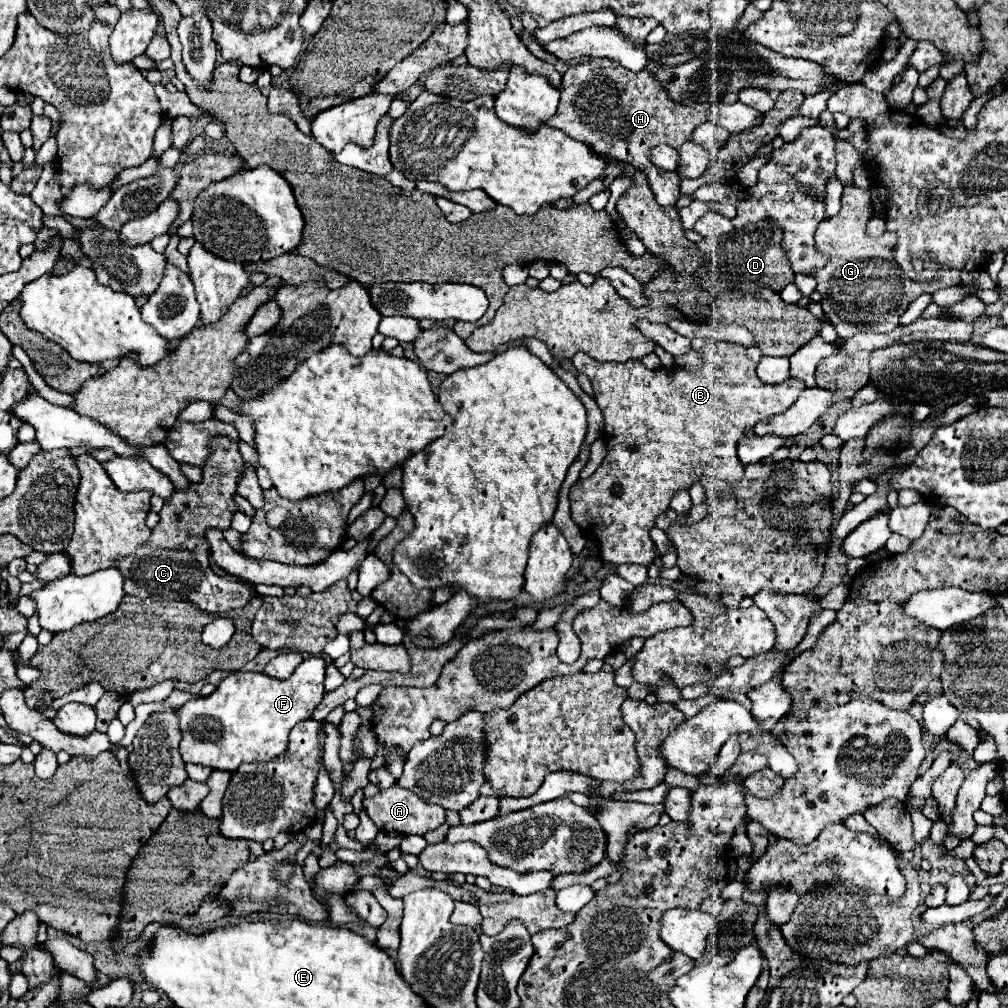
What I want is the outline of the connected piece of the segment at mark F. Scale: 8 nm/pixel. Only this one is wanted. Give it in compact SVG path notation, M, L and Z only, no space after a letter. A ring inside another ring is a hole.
M312 656L302 660L302 664L294 670L294 674L288 680L274 680L272 676L254 672L228 674L210 696L190 700L178 708L180 718L178 726L182 732L180 740L182 760L190 764L210 766L214 770L234 772L242 762L266 762L272 760L274 756L280 756L286 750L290 730L298 722L312 718L312 712L320 704L324 696L324 670L326 670L324 660L320 656Z

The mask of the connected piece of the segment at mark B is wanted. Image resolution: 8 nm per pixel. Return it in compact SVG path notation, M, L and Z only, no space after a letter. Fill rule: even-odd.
M707 338L701 350L704 364L697 370L678 366L648 370L640 360L628 360L624 364L598 362L584 352L574 354L572 364L578 372L586 374L594 388L594 400L604 414L604 442L608 456L600 468L586 480L578 480L570 488L570 516L584 532L584 538L598 544L598 558L606 564L638 564L650 566L656 556L650 530L656 526L656 518L668 512L672 496L680 490L688 490L700 482L700 476L712 476L728 484L742 480L744 466L736 456L736 446L744 438L746 430L754 424L784 412L798 400L806 384L798 378L788 378L782 384L764 384L756 376L756 362L746 354L746 348L726 340ZM726 346L734 346L734 356L728 356ZM612 486L620 486L622 494L614 496Z

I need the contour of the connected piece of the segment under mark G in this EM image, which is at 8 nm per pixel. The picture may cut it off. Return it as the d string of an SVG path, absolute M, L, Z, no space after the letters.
M836 140L836 158L836 174L844 186L842 208L816 230L818 250L830 254L828 264L814 272L818 282L816 290L822 296L824 314L830 318L840 338L850 338L860 332L892 332L912 300L920 294L934 294L940 288L956 286L960 282L960 272L954 268L940 268L938 274L926 282L906 278L892 260L894 256L888 252L888 248L894 248L894 238L888 236L888 232L880 238L870 238L866 234L866 224L874 216L870 190L852 184L852 172L862 166L862 154L850 142Z

